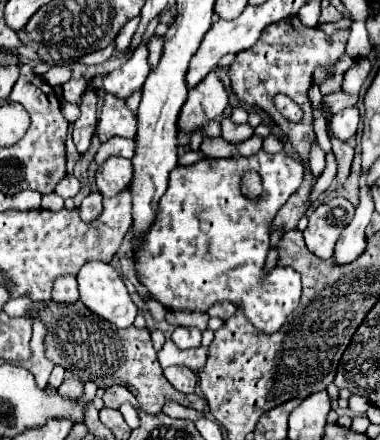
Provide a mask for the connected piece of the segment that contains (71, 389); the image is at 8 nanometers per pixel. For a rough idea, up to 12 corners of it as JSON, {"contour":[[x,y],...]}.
{"contour":[[66,378],[58,394],[62,398],[78,400],[84,394],[84,384]]}

